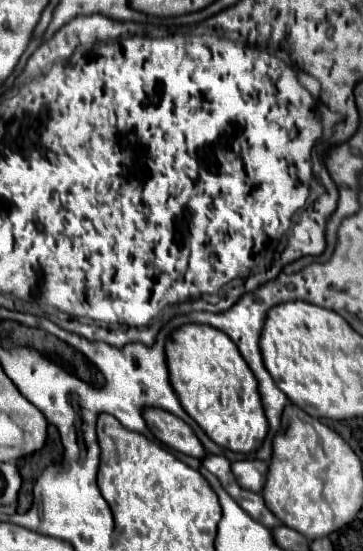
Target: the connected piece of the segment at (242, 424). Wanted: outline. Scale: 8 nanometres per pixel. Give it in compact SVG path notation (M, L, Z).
M185 324L167 340L167 364L171 384L185 412L219 446L233 452L255 452L261 448L269 422L263 412L257 380L241 358L235 342L225 332L203 324Z

